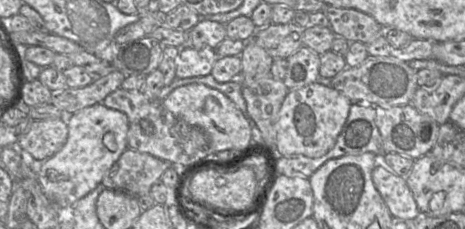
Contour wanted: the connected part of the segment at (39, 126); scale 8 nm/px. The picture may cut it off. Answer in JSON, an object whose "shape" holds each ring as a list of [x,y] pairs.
{"shape":[[[66,117],[33,120],[16,146],[34,161],[43,162],[64,146],[67,137]]]}

